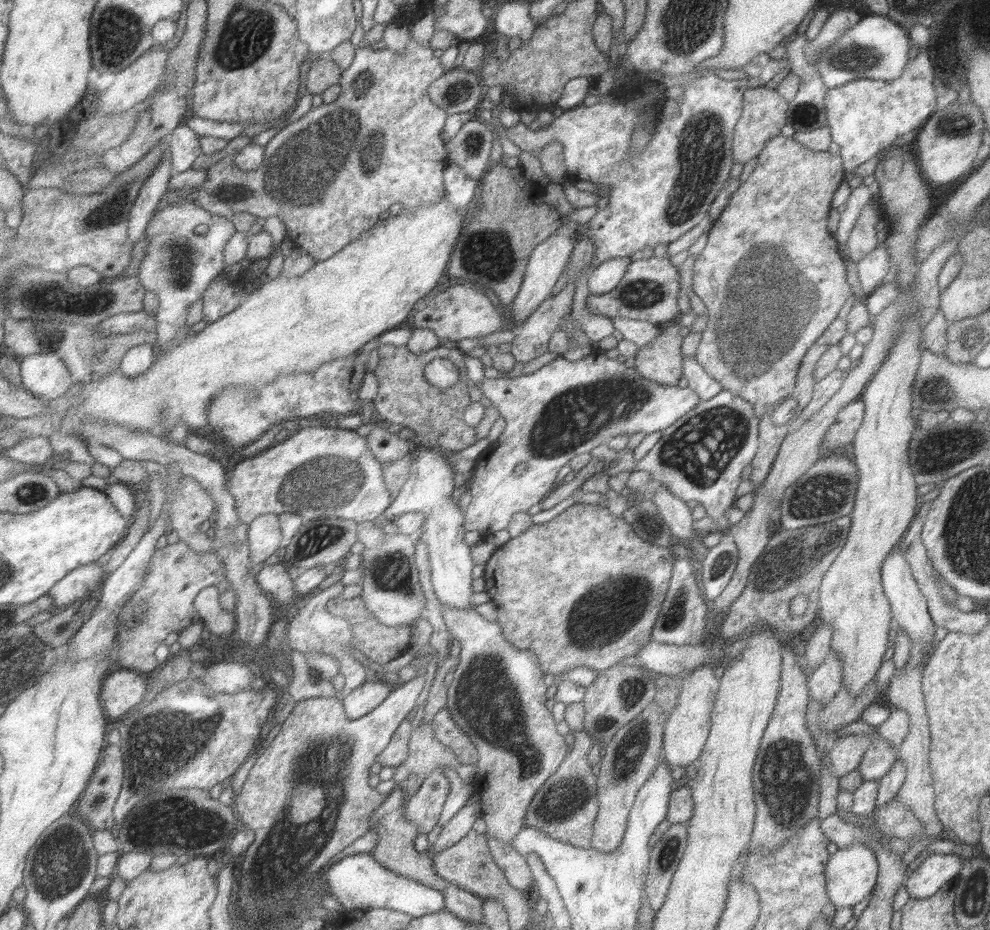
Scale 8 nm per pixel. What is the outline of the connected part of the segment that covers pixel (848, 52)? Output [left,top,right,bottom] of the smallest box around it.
[811,16,909,90]

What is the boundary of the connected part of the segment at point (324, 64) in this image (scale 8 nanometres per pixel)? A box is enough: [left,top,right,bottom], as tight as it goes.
[305,56,343,96]

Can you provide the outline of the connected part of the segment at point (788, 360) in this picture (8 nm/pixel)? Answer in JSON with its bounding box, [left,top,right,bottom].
[693,136,851,408]

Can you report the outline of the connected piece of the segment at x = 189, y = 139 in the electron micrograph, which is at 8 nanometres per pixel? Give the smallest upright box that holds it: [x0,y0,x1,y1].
[169,126,203,174]

